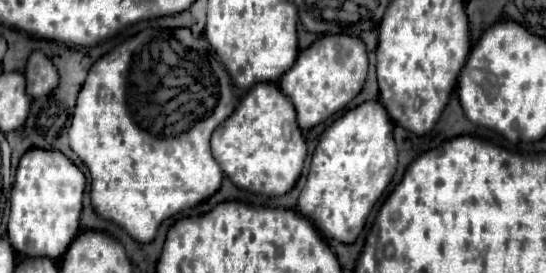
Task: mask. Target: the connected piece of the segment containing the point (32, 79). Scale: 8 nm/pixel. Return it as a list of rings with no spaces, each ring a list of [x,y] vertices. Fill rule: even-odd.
[[[41,50],[31,52],[25,68],[25,78],[27,78],[27,94],[31,98],[39,98],[51,92],[59,82],[57,68]]]

